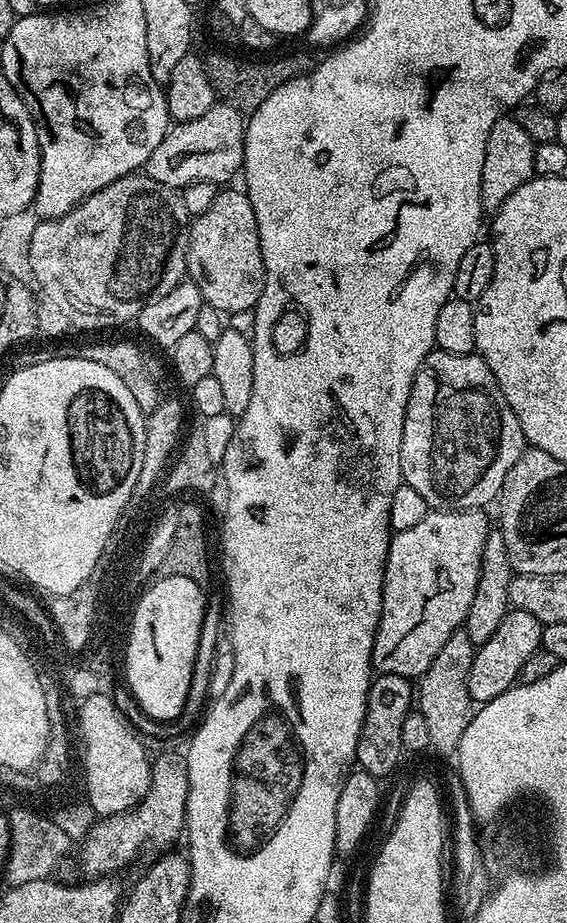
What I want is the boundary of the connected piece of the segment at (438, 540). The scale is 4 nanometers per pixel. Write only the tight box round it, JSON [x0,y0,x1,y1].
[372,508,490,678]

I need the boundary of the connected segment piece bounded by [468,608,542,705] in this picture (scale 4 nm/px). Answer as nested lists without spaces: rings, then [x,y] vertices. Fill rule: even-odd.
[[[517,608],[509,610],[506,618],[502,618],[502,626],[494,630],[494,638],[477,647],[468,679],[468,689],[473,701],[477,705],[488,704],[494,698],[498,698],[498,694],[514,687],[520,679],[520,671],[526,663],[526,658],[530,658],[530,654],[541,648],[541,638],[542,626],[538,618],[534,618],[534,614],[526,614]]]

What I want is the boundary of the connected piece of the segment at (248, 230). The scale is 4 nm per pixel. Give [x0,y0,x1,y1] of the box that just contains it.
[188,186,264,314]

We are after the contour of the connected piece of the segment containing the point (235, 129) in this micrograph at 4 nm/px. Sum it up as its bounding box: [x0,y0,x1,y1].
[146,102,246,190]

